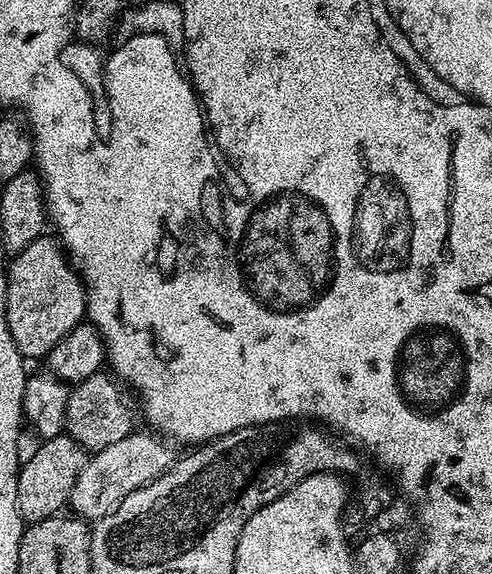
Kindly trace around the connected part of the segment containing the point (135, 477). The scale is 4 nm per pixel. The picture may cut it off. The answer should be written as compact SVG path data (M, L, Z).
M133 431L126 439L121 439L111 447L102 447L102 451L91 454L85 460L78 475L78 483L74 483L70 502L73 514L79 515L88 523L101 521L106 515L110 515L110 511L118 507L118 503L122 503L122 499L126 499L126 495L138 491L138 487L168 472L169 467L174 464L171 449L173 446L151 432L148 432L149 434L140 432Z

